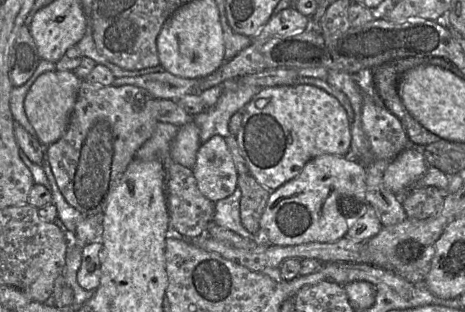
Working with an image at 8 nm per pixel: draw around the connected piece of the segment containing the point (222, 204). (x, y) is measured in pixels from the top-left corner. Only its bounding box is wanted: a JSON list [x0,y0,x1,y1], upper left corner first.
[213,187,264,240]

